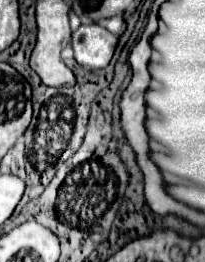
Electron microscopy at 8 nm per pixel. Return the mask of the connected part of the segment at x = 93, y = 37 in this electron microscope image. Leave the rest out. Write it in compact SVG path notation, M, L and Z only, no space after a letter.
M81 24L71 38L75 60L89 70L105 68L115 52L119 38L99 24Z

